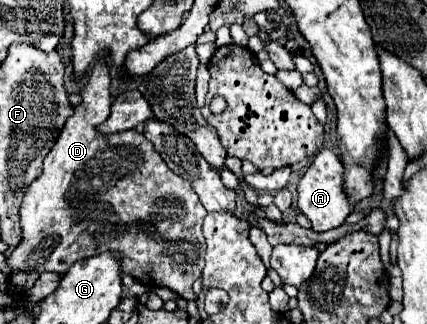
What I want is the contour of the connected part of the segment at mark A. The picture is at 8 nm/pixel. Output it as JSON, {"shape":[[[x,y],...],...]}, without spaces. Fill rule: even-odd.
{"shape":[[[322,148],[312,160],[312,164],[306,168],[304,176],[300,178],[298,208],[310,218],[314,232],[326,232],[330,228],[338,228],[340,224],[344,224],[346,216],[352,212],[352,206],[346,200],[344,190],[342,190],[342,180],[344,180],[342,176],[344,176],[344,168],[342,168],[340,158],[332,150]]]}

